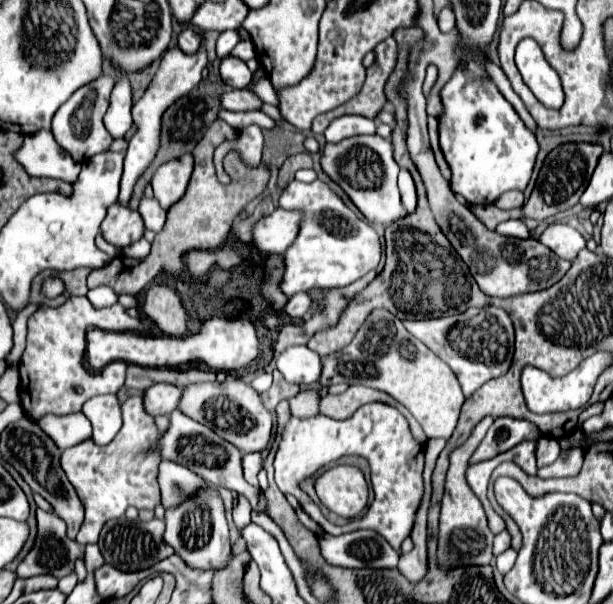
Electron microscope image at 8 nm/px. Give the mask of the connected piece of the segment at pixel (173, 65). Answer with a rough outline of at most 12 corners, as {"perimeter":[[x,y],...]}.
{"perimeter":[[169,48],[133,104],[119,204],[161,146],[161,116],[199,84],[205,48]]}

